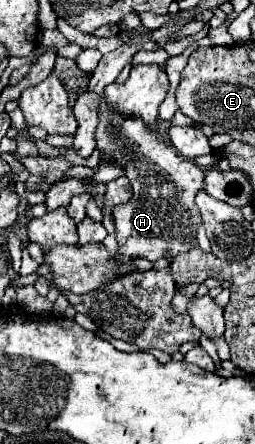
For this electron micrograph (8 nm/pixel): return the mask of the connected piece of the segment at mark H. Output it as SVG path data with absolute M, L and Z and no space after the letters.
M105 95L99 101L99 123L95 127L95 143L103 159L111 165L121 165L131 183L133 197L125 205L113 207L113 219L117 227L119 259L129 261L143 257L157 261L171 253L173 257L193 249L197 245L197 225L201 213L195 205L195 195L205 189L205 173L193 163L193 159L175 153L165 139L135 115L123 115L109 107Z

